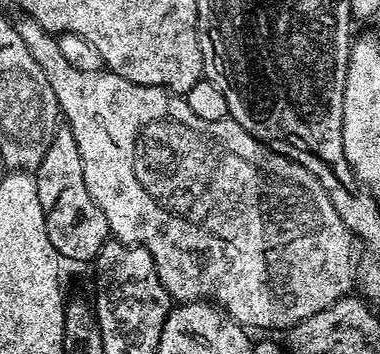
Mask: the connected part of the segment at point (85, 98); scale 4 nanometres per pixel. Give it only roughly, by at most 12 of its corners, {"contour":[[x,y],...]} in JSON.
{"contour":[[18,28],[109,234],[288,331],[354,281],[303,167]]}

